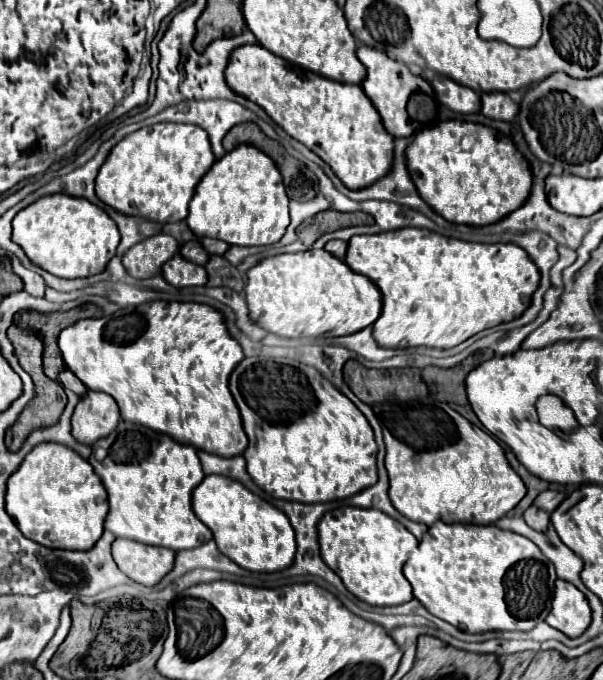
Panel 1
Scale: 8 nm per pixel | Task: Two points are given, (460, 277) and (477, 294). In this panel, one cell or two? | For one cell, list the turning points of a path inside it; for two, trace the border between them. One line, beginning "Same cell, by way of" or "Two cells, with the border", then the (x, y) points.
Same cell, by way of (468, 287)

